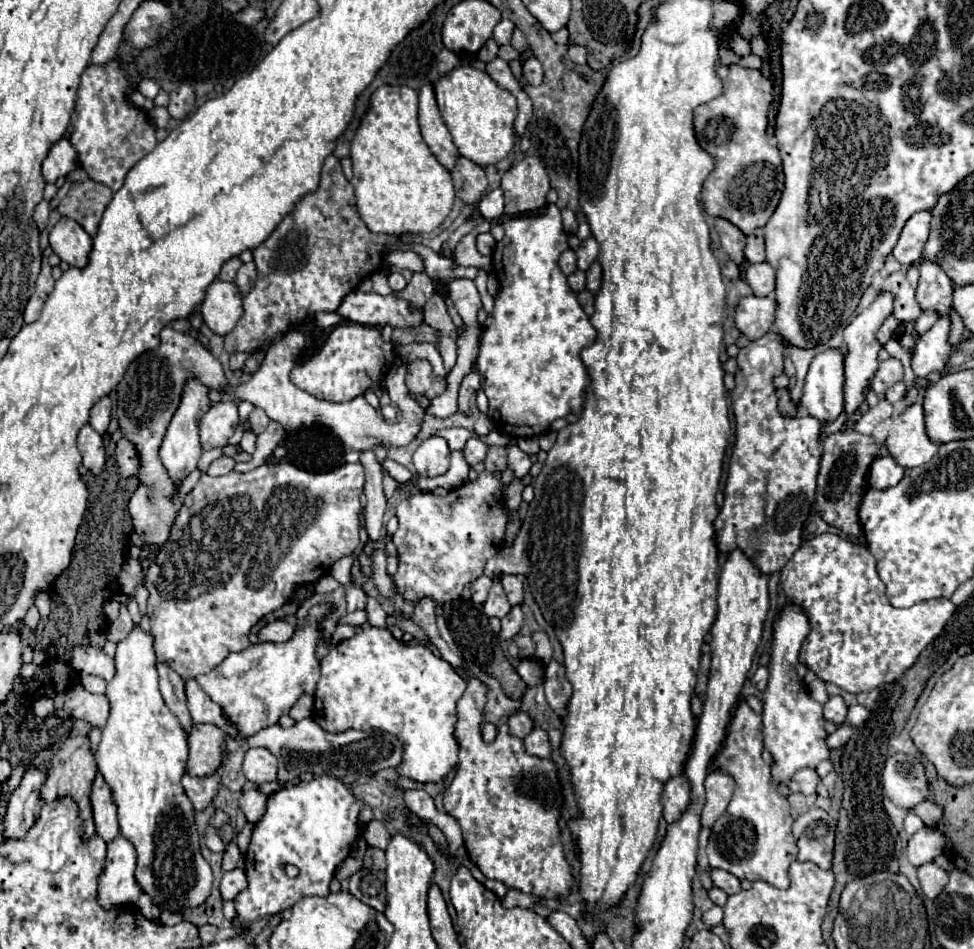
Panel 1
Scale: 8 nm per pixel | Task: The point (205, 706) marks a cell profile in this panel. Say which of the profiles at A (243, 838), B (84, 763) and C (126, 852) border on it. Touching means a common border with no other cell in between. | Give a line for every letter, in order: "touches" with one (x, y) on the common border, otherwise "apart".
A: apart
B: apart
C: apart

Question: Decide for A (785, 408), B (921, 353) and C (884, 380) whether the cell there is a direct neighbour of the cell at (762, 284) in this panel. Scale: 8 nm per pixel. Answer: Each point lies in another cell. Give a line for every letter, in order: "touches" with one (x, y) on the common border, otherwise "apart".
A: apart
B: apart
C: apart

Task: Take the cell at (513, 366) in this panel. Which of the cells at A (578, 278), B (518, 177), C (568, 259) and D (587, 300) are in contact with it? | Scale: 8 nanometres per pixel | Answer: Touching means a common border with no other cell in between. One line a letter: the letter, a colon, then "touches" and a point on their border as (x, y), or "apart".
A: touches (570, 286)
B: touches (526, 213)
C: touches (559, 265)
D: touches (581, 306)

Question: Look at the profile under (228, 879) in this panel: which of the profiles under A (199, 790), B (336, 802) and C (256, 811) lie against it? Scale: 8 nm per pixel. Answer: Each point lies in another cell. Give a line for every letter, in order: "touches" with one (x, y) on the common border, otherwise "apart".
A: apart
B: touches (247, 883)
C: apart

